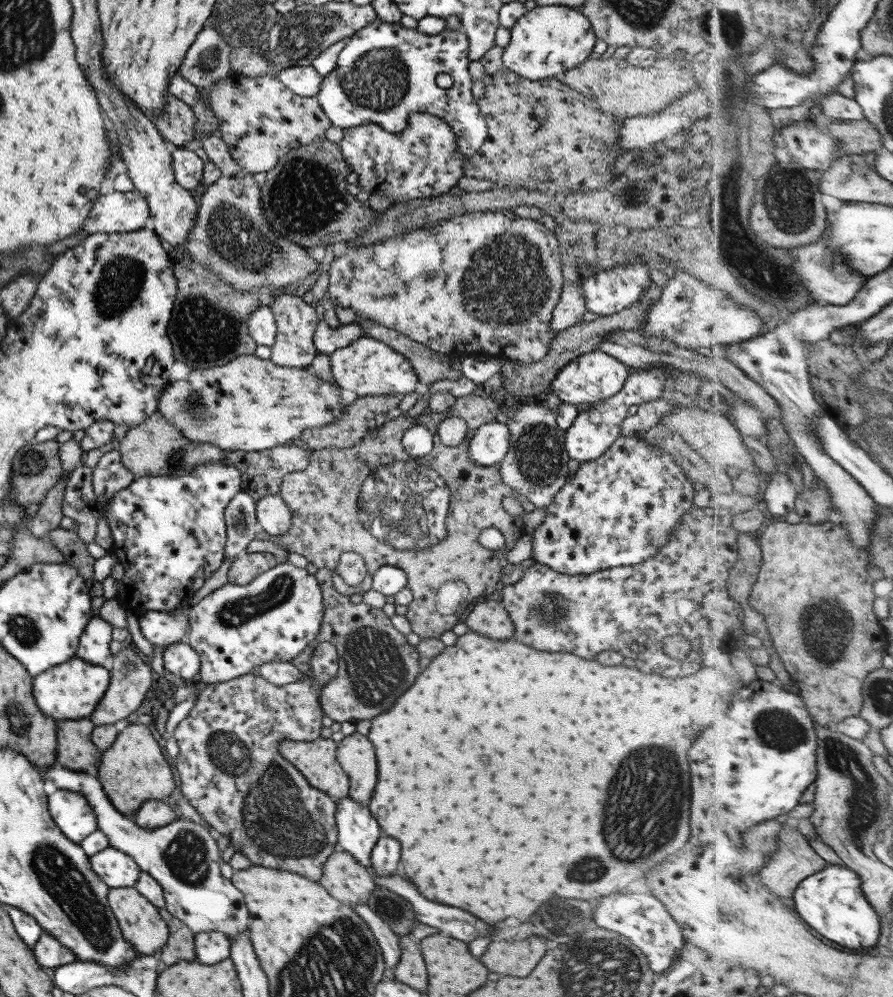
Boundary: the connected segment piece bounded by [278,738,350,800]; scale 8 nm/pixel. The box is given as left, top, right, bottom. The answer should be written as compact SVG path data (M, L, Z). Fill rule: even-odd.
M331 738L309 742L282 740L278 752L318 790L338 800L349 796L349 776L337 759L338 743Z

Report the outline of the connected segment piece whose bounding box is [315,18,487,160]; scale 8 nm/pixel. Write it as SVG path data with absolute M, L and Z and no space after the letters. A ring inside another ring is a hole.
M379 18L373 20L371 23L368 23L364 28L358 29L348 41L348 44L340 51L338 60L336 61L336 66L334 70L323 77L319 91L315 96L324 111L324 114L328 117L328 120L333 124L333 126L340 126L342 129L349 129L353 126L362 126L369 125L370 123L382 127L386 132L399 133L401 130L404 130L404 127L407 125L408 117L415 112L425 112L432 113L433 115L443 118L454 131L456 135L456 144L457 151L463 156L464 160L468 160L483 144L487 139L487 122L483 117L483 114L480 112L479 104L477 99L472 96L472 75L469 73L469 62L471 61L468 58L469 55L469 38L466 33L462 30L448 30L444 29L440 34L427 35L421 33L420 31L407 28L402 25L402 23L388 23L380 20ZM438 74L450 74L453 78L453 84L448 89L442 89L436 85L436 76Z

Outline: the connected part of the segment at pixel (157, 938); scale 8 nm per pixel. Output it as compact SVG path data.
M134 887L110 888L107 894L110 908L122 929L123 937L133 948L142 955L158 954L159 950L167 944L169 928L161 917L159 908L154 906L139 890Z

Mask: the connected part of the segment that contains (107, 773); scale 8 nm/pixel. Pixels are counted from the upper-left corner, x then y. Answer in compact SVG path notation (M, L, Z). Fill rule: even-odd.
M123 723L114 741L104 754L98 768L100 784L120 814L132 818L144 801L166 800L174 794L174 776L150 730L136 723Z

